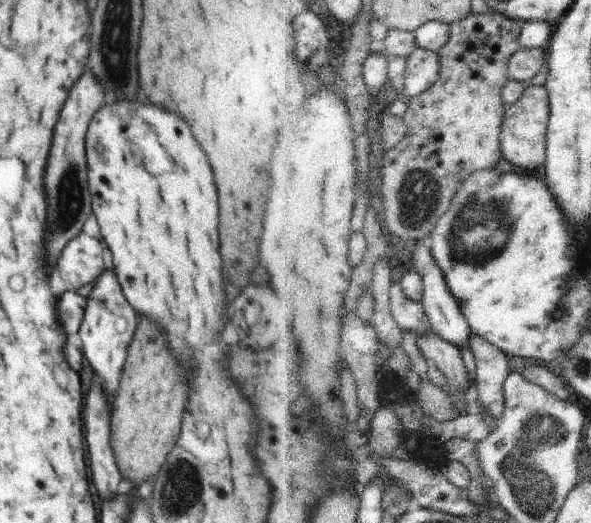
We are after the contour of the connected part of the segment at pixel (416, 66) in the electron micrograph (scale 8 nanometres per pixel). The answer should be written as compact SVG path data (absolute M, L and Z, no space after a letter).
M418 46L409 57L405 92L400 96L415 99L430 90L440 80L442 73L442 55Z

